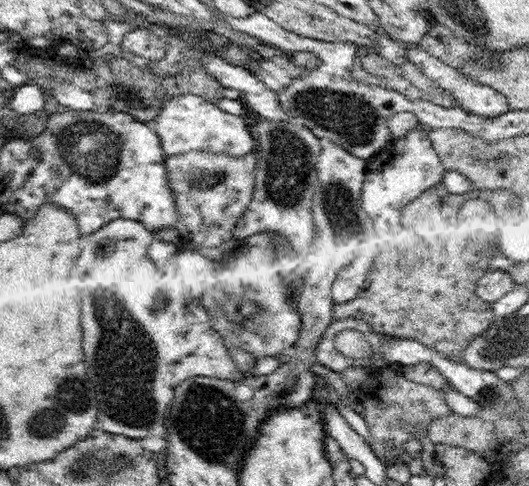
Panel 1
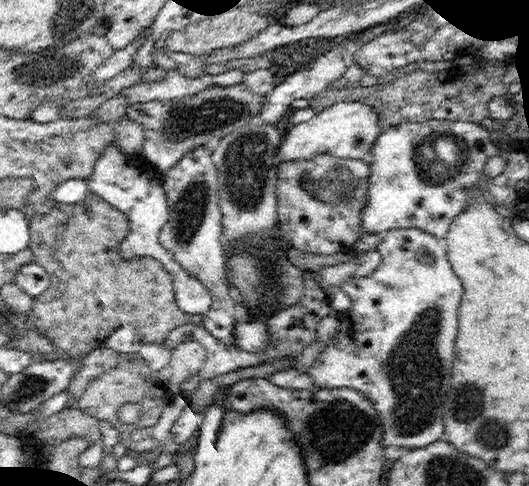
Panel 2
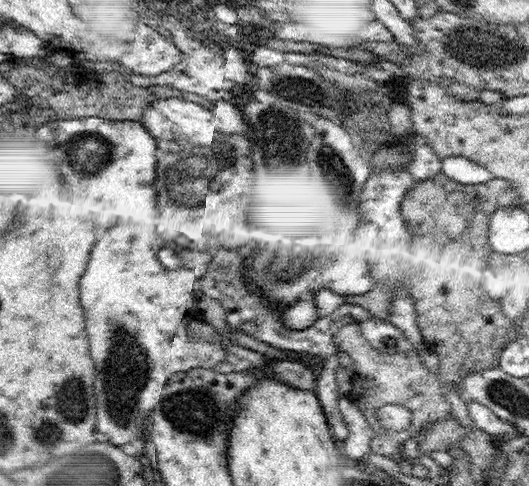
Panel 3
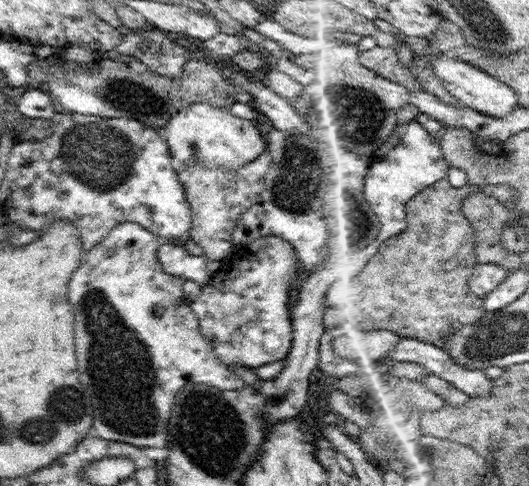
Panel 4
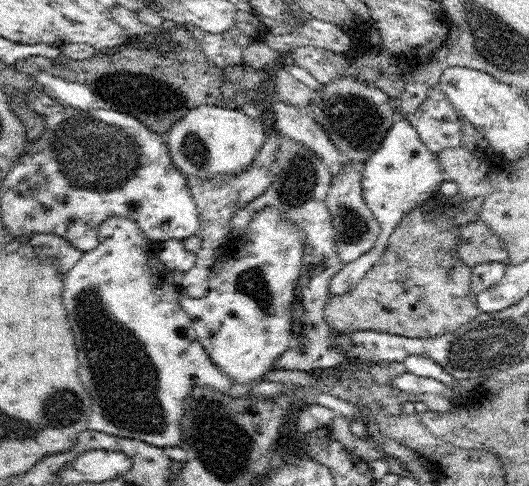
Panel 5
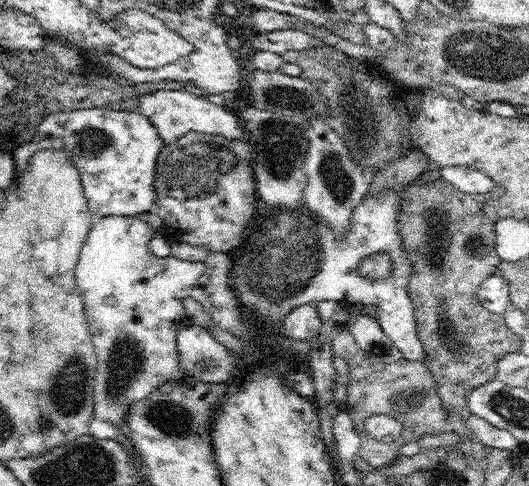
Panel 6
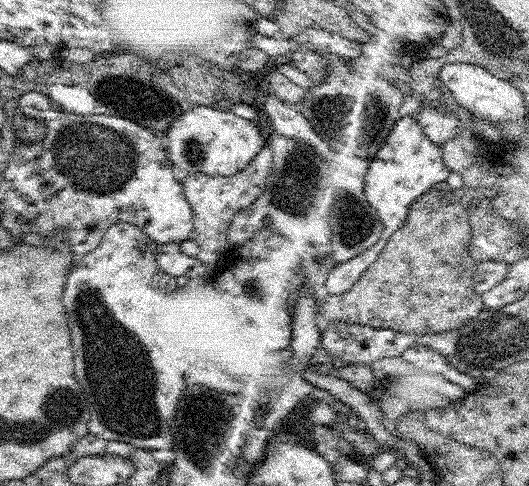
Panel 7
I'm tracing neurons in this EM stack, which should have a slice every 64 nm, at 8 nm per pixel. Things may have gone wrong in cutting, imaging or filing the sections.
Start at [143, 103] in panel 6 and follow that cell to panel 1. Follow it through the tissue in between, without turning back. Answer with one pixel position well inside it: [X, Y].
[186, 123]

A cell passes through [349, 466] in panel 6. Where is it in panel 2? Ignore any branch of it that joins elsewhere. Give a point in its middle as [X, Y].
[161, 432]

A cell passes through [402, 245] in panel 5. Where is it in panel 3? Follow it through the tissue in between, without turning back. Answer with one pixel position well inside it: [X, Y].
[450, 223]

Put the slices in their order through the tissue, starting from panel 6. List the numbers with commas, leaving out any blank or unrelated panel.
6, 3, 2, 1, 4, 7, 5

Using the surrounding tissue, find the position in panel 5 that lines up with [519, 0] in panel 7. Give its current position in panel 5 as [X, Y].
[517, 4]

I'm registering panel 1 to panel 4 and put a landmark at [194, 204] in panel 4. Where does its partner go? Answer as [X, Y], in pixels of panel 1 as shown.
[187, 200]

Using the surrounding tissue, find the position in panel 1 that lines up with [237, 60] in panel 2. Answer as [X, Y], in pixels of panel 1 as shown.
[292, 51]

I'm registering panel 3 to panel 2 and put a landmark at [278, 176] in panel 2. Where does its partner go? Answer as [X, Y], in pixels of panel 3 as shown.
[253, 156]

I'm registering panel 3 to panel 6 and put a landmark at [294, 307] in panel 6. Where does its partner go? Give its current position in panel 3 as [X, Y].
[299, 299]

